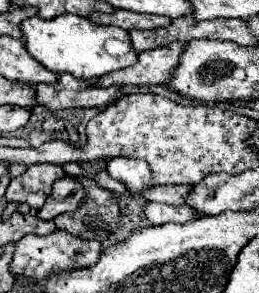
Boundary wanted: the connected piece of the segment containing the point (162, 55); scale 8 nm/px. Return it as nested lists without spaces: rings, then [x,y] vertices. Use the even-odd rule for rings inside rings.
[[[169,43],[159,49],[143,51],[139,53],[139,59],[135,65],[113,71],[111,75],[99,77],[95,87],[111,87],[111,85],[157,85],[157,83],[167,83],[171,77],[171,71],[175,69],[179,61],[179,53],[183,51],[185,43]]]

